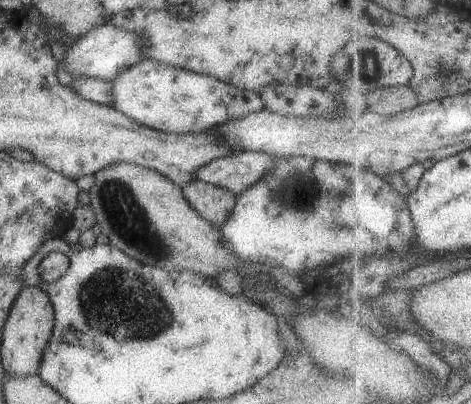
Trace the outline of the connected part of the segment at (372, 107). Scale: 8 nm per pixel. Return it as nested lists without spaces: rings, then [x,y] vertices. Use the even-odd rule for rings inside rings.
[[[410,85],[377,87],[376,90],[368,91],[366,94],[369,111],[384,117],[399,116],[416,109],[421,104],[418,94]]]

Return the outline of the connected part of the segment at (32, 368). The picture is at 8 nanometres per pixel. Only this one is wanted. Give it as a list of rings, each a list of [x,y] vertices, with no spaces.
[[[24,286],[12,306],[3,329],[1,343],[3,370],[18,377],[37,374],[44,350],[53,336],[54,326],[55,311],[46,290],[42,287]]]

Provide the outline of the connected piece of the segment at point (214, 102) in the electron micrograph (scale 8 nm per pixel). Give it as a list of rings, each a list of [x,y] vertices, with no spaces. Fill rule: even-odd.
[[[144,59],[112,80],[112,105],[140,125],[166,133],[200,133],[229,119],[263,110],[258,93],[239,90],[216,78]]]

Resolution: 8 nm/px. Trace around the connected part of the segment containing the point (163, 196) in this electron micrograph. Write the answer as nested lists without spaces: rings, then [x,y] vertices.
[[[116,162],[97,171],[94,180],[94,186],[88,191],[89,206],[94,210],[97,222],[102,225],[103,232],[110,239],[110,244],[129,258],[162,269],[178,271],[185,269],[216,278],[218,273],[233,269],[235,266],[241,268],[249,265],[242,263],[225,249],[221,242],[220,227],[212,225],[193,210],[186,201],[181,186],[176,185],[170,178],[133,163]]]

